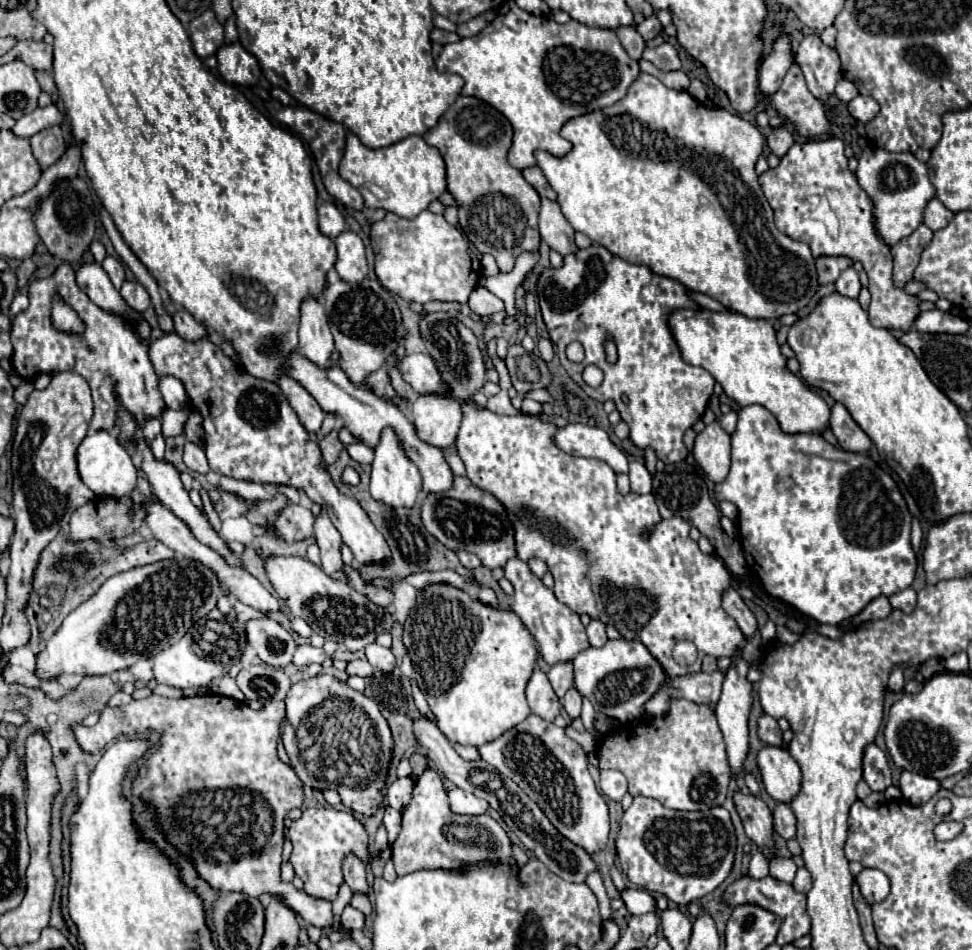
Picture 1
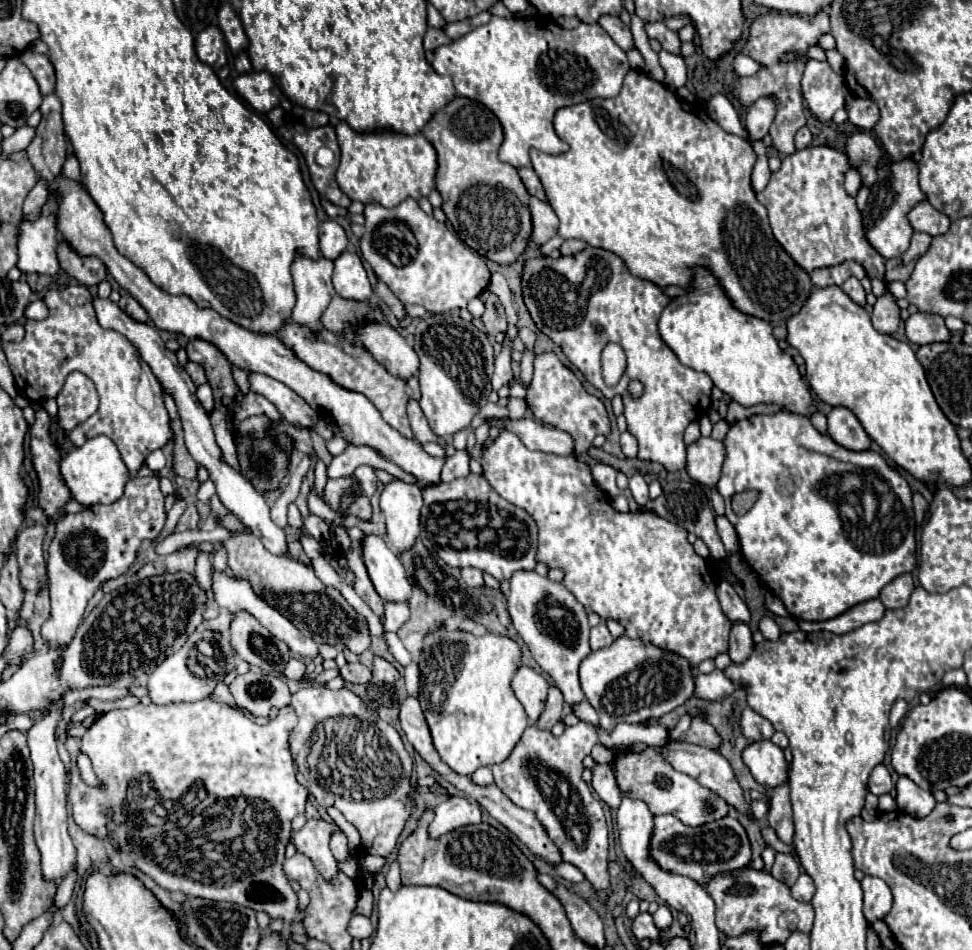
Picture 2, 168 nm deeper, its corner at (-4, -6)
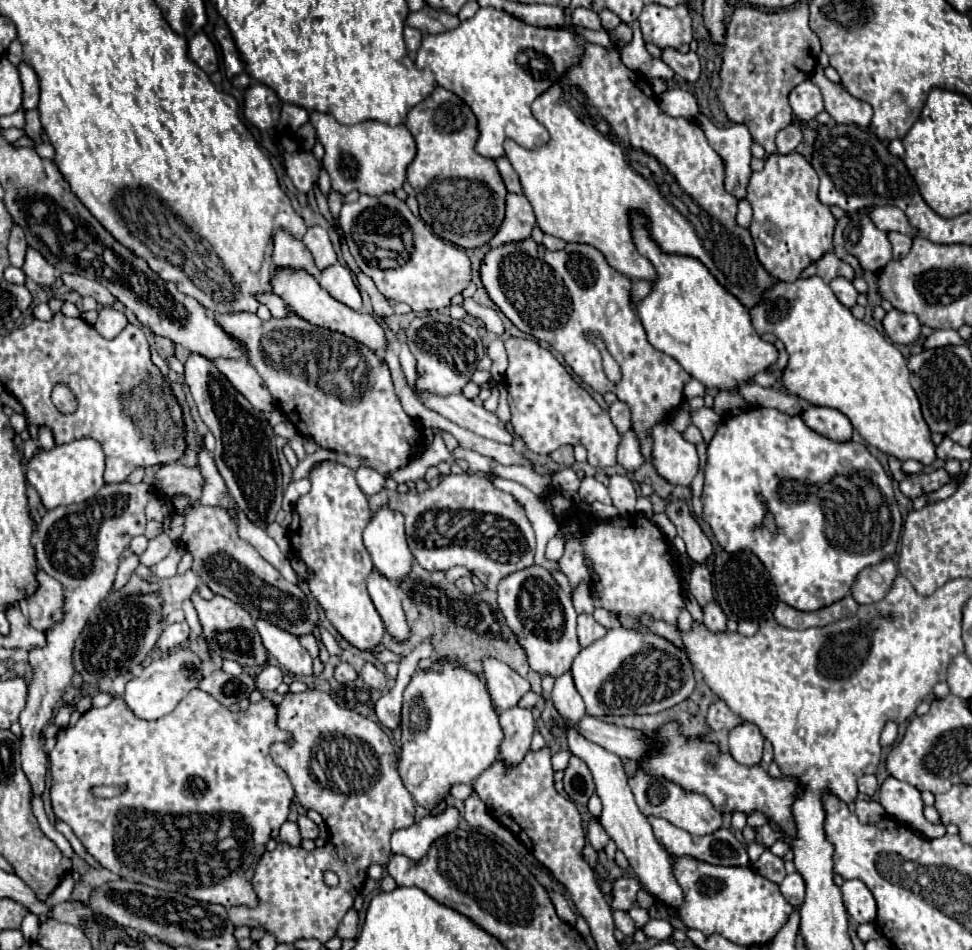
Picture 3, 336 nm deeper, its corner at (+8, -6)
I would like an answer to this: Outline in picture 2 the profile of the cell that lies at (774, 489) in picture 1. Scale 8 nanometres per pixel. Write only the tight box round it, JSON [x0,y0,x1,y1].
[717,410,917,622]

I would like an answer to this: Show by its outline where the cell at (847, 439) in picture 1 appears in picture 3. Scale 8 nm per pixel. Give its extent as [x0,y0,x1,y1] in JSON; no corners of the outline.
[801,406,853,442]

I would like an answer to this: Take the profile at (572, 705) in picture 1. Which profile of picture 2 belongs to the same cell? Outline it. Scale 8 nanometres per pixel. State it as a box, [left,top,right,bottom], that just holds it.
[507,572,591,704]

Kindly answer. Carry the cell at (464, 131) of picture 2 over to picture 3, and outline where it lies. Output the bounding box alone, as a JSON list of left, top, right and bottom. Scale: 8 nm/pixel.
[405,86,507,248]

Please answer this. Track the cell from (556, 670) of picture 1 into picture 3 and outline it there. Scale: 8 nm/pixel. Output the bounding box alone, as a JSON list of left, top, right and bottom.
[499,708,535,764]

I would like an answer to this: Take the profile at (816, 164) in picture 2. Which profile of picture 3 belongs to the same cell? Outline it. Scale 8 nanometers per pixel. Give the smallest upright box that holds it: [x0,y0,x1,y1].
[747,154,835,282]

